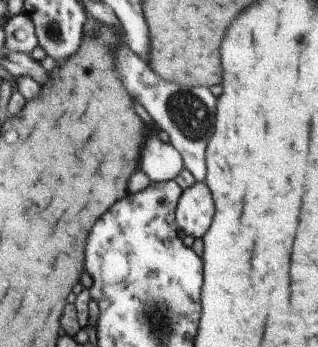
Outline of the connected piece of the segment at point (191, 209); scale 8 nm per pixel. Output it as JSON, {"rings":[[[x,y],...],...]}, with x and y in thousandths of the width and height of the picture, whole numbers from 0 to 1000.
{"rings":[[[616,522],[579,548],[553,605],[557,643],[575,674],[635,689],[667,651],[673,617],[673,562],[651,527]]]}

